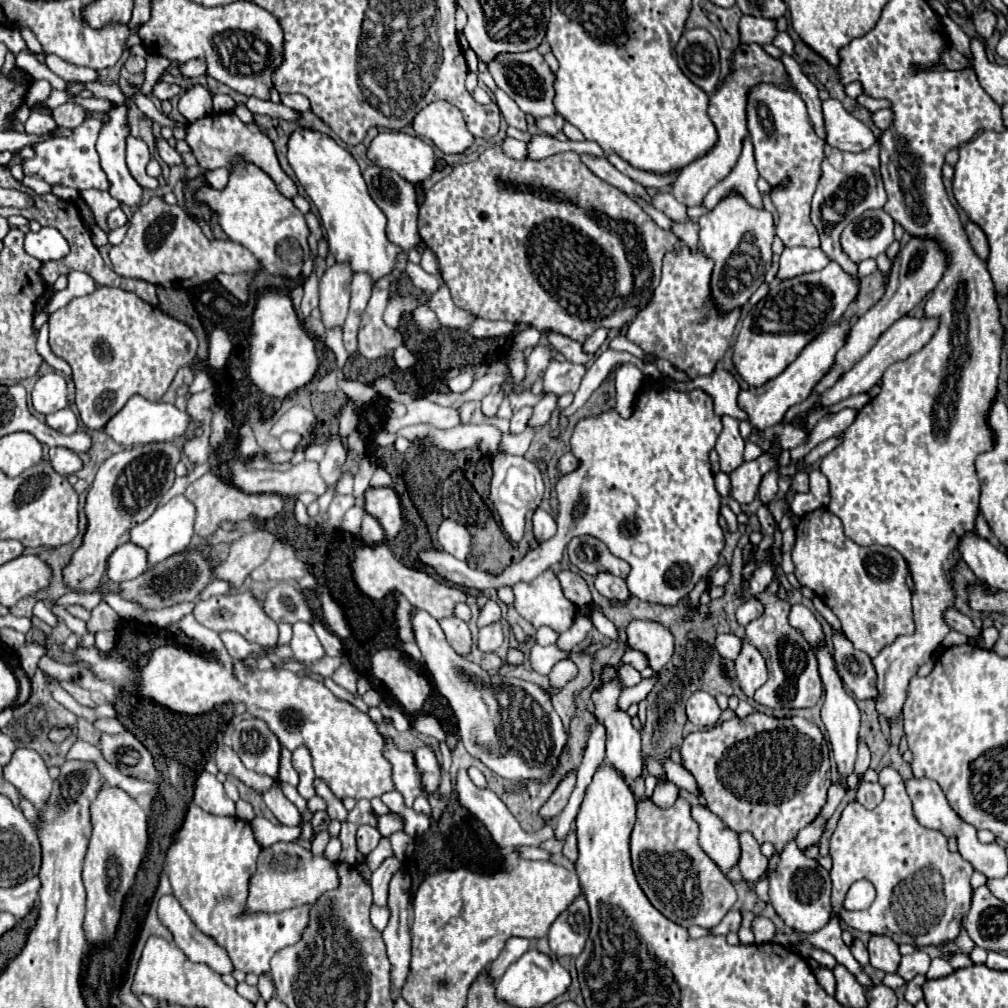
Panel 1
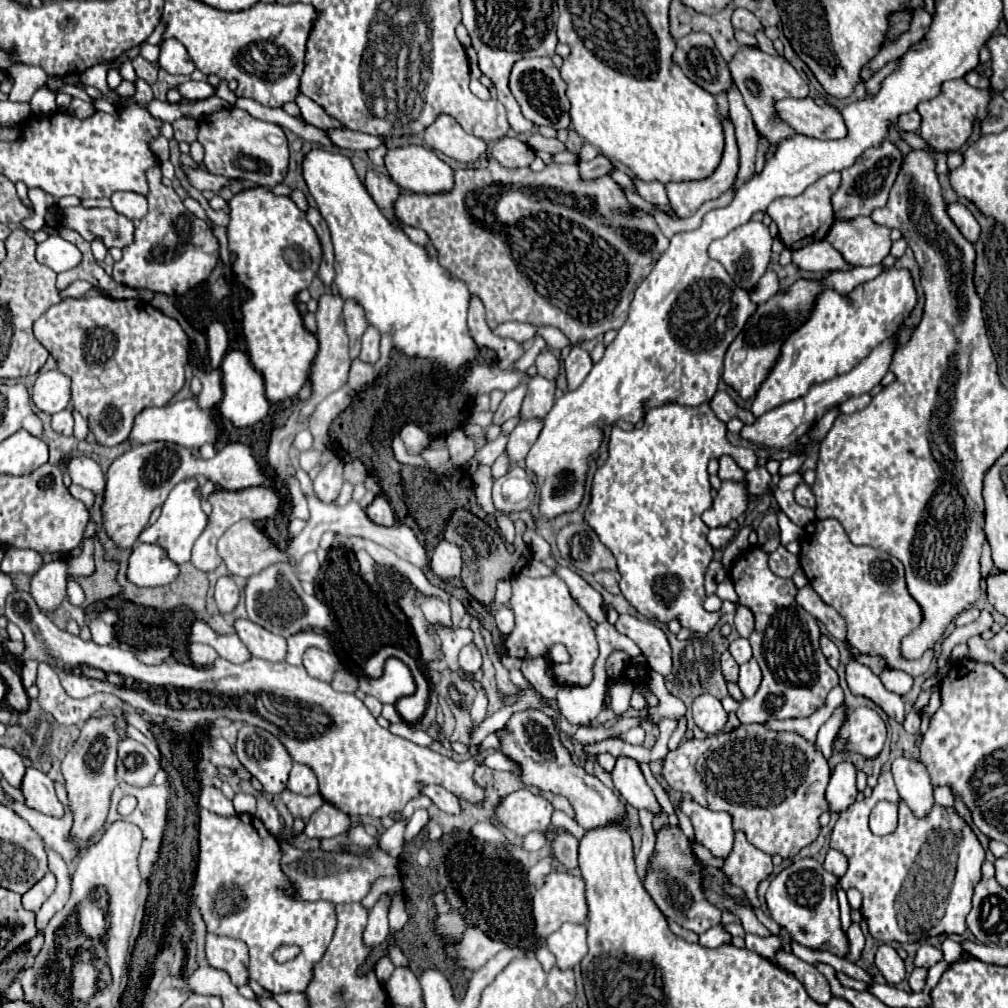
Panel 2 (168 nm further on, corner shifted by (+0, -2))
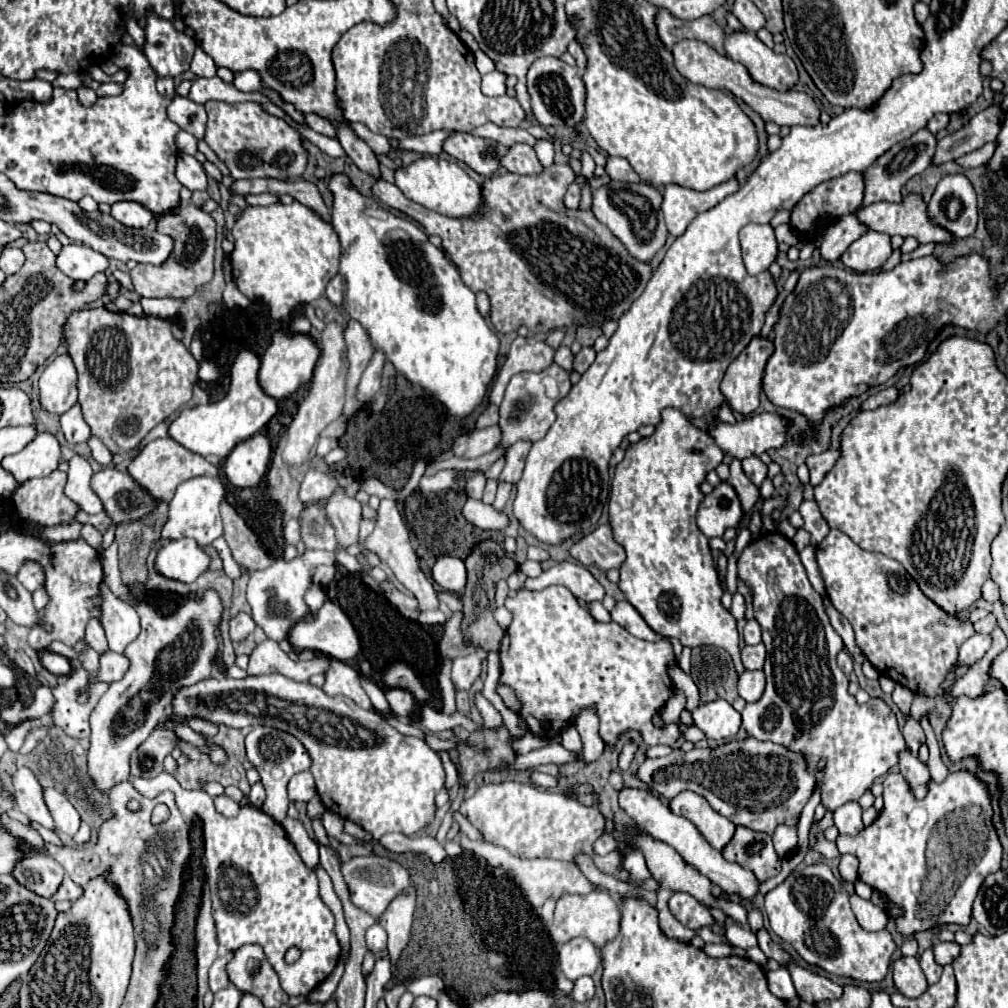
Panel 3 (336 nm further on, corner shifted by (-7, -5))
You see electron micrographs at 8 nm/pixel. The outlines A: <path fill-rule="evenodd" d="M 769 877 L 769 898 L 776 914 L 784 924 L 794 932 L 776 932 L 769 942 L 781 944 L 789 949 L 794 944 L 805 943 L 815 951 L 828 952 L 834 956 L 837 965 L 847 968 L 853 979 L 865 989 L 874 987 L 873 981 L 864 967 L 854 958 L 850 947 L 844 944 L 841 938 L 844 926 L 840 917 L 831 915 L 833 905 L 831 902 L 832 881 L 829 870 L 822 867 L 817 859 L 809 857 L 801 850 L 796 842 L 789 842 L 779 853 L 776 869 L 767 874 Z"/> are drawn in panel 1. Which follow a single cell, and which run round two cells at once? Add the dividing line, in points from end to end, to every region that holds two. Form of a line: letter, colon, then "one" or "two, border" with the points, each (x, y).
A: two, border (831, 915), (828, 921), (815, 931), (808, 933), (794, 931)

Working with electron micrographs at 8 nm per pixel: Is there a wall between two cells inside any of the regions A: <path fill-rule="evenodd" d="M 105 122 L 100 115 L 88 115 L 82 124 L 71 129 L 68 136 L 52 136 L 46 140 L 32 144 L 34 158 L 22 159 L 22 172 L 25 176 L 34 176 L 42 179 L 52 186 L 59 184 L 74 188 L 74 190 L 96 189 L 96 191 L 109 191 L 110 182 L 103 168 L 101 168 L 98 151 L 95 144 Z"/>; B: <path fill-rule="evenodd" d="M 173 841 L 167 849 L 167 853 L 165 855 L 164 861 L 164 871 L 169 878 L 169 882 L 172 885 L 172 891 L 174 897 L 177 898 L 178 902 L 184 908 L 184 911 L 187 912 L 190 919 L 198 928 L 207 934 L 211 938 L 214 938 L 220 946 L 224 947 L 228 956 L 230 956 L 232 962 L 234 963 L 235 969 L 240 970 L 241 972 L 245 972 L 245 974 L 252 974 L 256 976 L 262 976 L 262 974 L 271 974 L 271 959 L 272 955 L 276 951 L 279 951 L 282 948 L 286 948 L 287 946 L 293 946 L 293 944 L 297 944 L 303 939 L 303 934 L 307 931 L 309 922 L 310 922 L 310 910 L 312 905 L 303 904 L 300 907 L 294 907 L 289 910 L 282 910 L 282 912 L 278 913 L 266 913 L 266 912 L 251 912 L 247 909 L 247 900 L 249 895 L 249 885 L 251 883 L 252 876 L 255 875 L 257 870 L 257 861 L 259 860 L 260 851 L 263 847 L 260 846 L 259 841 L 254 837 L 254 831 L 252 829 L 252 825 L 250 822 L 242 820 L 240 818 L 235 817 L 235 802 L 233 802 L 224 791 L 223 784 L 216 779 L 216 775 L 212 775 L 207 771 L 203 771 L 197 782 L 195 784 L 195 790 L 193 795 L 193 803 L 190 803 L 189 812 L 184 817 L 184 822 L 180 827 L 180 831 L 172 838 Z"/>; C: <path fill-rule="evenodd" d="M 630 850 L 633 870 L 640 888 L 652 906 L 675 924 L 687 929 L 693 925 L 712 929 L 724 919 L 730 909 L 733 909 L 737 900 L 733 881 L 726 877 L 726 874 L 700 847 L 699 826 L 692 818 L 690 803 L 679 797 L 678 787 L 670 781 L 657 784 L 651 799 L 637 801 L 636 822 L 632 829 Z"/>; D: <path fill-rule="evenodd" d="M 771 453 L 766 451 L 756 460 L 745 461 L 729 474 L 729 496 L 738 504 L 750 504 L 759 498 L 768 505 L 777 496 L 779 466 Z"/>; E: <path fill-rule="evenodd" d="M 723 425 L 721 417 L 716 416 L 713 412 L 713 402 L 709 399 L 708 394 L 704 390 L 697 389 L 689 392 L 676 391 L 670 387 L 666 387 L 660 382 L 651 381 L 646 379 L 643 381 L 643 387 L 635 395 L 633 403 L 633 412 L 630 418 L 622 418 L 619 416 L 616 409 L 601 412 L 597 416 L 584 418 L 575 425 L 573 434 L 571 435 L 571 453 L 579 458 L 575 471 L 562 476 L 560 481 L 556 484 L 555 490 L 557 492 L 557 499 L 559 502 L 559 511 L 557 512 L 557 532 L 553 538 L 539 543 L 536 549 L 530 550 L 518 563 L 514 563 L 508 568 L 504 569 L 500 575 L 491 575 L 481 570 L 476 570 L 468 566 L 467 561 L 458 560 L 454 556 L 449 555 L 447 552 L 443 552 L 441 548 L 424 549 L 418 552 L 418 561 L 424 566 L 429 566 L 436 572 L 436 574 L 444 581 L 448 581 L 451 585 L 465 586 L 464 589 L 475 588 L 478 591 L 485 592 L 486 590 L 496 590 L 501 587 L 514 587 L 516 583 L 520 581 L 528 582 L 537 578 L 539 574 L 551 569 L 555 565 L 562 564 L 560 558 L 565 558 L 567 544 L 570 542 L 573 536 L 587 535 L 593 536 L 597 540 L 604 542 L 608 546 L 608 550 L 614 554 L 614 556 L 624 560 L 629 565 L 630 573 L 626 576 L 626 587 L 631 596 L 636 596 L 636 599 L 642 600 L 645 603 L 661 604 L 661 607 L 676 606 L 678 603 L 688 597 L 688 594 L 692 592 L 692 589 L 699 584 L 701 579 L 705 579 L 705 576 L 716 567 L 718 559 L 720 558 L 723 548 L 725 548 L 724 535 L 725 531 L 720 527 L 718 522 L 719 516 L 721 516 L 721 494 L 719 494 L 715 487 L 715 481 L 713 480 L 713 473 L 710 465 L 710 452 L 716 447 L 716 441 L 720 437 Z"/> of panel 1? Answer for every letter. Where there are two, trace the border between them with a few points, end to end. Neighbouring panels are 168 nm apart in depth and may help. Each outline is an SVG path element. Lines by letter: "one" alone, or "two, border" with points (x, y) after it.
A: one
B: two, border (193, 803), (209, 813), (234, 817)
C: two, border (679, 797), (669, 807), (664, 808), (659, 807), (650, 799)
D: two, border (776, 469), (770, 469), (761, 478), (756, 492), (757, 497)
E: one

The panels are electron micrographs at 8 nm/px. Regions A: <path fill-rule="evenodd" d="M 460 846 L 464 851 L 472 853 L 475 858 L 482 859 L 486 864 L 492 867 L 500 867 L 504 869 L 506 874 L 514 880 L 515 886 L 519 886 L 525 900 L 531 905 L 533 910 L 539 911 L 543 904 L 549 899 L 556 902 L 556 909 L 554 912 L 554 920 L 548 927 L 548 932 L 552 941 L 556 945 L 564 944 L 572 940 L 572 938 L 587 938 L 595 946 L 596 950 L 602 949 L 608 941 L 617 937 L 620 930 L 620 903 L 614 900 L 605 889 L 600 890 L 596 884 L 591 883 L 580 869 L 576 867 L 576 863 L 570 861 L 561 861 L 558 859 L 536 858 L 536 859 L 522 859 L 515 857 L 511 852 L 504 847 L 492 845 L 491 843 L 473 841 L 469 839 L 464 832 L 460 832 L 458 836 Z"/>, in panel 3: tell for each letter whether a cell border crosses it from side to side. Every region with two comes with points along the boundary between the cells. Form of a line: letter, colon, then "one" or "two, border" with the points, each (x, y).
A: two, border (599, 890), (583, 895), (578, 893), (563, 894), (557, 902)

